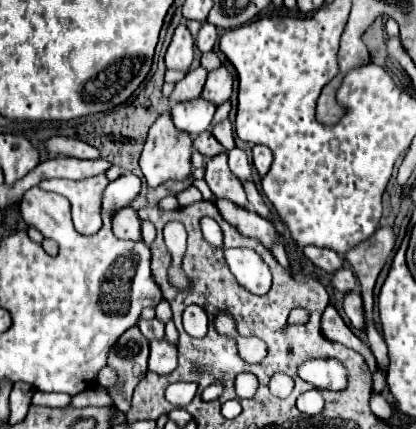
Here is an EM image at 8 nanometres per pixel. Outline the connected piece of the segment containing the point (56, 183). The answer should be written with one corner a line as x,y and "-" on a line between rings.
104,174
84,178
84,180
66,180
66,178
50,178
38,184
42,190
62,194
70,200
74,212
74,226
80,234
94,234
102,226
100,218
100,198
102,190
108,186
108,178

